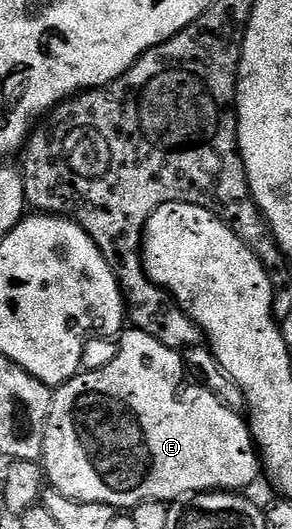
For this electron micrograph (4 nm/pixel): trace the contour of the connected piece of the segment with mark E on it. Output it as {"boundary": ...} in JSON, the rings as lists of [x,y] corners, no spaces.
{"boundary":[[[134,328],[124,329],[118,335],[118,342],[119,351],[116,352],[112,362],[105,363],[100,370],[84,369],[54,391],[49,420],[45,428],[45,448],[41,459],[43,473],[50,489],[61,492],[61,496],[69,496],[69,500],[109,504],[116,508],[122,508],[122,506],[133,508],[142,502],[175,504],[190,495],[206,494],[212,490],[243,492],[248,489],[246,486],[253,485],[258,478],[261,478],[259,451],[255,445],[255,439],[251,437],[251,428],[245,421],[244,415],[235,414],[224,402],[217,400],[217,396],[213,396],[213,392],[200,386],[191,377],[180,351],[165,348],[165,344],[161,344],[161,340]]]}

